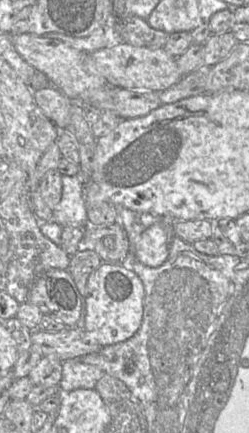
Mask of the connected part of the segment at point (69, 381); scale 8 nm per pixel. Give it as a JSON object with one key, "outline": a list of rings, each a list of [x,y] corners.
{"outline":[[[62,361],[62,377],[58,384],[61,392],[76,389],[94,389],[105,373],[99,367],[78,361]]]}

